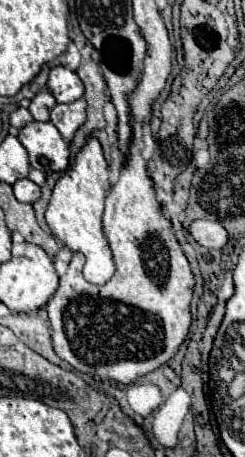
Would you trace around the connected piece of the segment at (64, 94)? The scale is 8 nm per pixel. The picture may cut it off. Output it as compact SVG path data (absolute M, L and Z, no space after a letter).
M61 65L51 69L47 87L57 99L57 103L71 103L83 95L83 81L79 79L79 75Z

